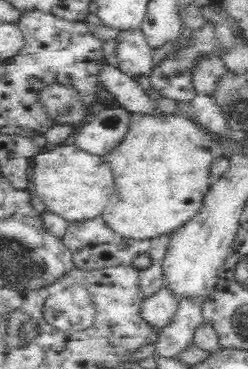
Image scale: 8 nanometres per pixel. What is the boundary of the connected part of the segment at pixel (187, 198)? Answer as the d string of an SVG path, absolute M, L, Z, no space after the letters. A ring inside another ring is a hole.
M178 109L173 113L130 112L128 128L121 143L103 157L115 173L115 191L102 213L109 228L126 238L142 240L170 234L181 227L197 215L202 206L203 196L210 186L210 165L225 155L220 147L203 128Z

